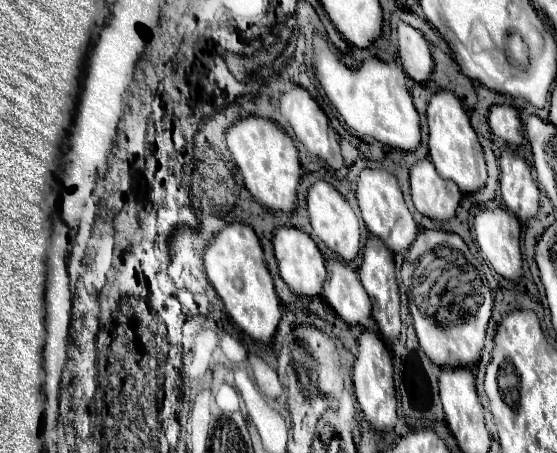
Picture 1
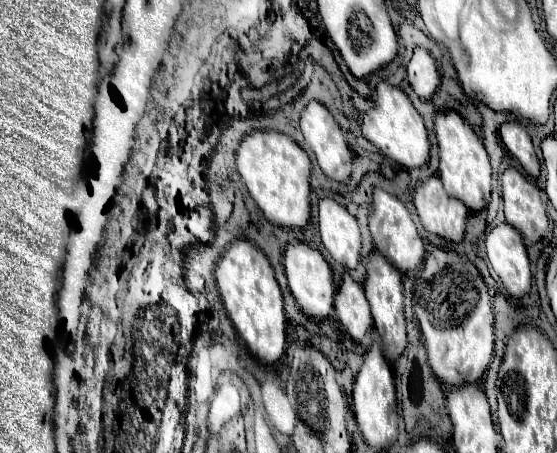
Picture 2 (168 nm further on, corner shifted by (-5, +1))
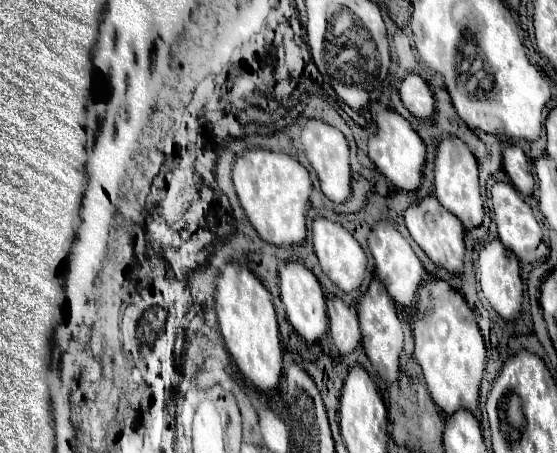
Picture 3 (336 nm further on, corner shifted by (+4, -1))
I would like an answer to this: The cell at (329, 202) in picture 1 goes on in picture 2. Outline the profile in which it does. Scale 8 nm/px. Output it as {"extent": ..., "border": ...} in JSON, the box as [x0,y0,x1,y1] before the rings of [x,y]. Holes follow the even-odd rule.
{"extent":[319,199,361,269],"border":[[[319,199],[319,233],[329,255],[355,269],[361,257],[361,231],[357,219],[335,199]]]}

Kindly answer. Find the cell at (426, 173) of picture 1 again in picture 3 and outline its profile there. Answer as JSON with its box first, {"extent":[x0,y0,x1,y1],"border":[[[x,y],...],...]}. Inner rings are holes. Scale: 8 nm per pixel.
{"extent":[404,195,464,275],"border":[[[430,195],[430,197],[422,199],[420,203],[410,205],[410,209],[406,209],[406,213],[404,213],[404,219],[406,219],[406,227],[412,235],[412,239],[420,245],[420,249],[428,255],[428,259],[434,265],[444,267],[452,275],[462,275],[462,267],[464,267],[464,227],[460,223],[460,219],[456,219],[456,215],[442,209],[438,199],[434,195]]]}

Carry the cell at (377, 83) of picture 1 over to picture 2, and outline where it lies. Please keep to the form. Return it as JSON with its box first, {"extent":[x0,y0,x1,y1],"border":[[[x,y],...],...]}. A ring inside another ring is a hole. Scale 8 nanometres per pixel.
{"extent":[359,79,429,169],"border":[[[381,79],[377,83],[375,89],[375,103],[369,111],[359,115],[359,125],[363,131],[363,137],[367,141],[371,141],[385,157],[393,159],[395,163],[415,169],[425,165],[425,161],[429,159],[429,137],[427,137],[427,129],[423,125],[421,115],[417,113],[417,109],[413,107],[411,99],[407,97],[407,93],[403,93],[403,89],[399,89],[397,85],[387,83],[385,79]]]}

